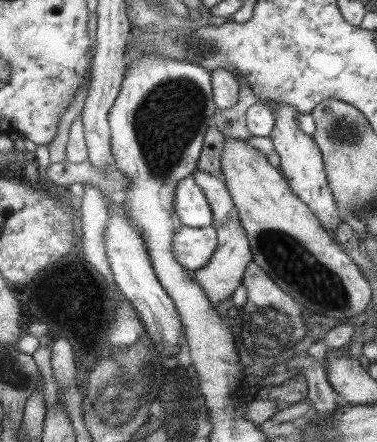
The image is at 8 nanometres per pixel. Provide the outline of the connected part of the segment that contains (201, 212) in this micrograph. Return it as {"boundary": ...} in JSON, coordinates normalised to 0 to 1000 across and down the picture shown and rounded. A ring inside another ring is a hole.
{"boundary":[[[512,396],[480,410],[467,439],[467,480],[477,502],[501,516],[549,516],[562,511],[568,484],[549,441]]]}

